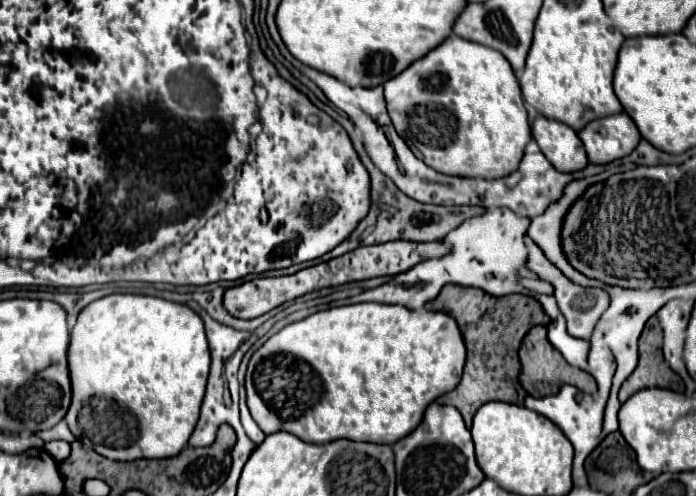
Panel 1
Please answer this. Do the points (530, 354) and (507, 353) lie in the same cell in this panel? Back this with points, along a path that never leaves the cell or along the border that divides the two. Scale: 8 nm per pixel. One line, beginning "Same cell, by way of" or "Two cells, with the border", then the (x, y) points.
Two cells, with the border (526, 395), (526, 390), (520, 383), (522, 366), (518, 357), (518, 351), (525, 334), (531, 328), (534, 328), (536, 325), (546, 325)

